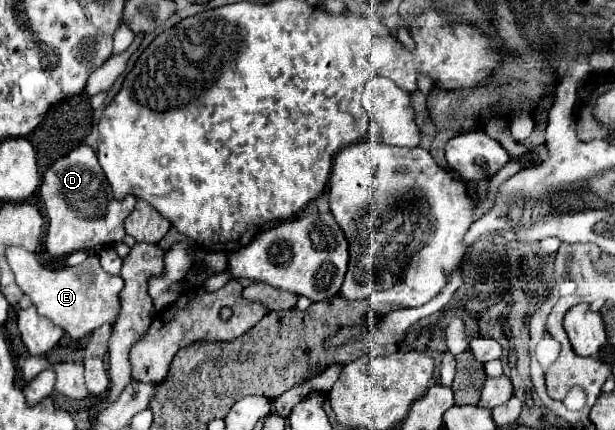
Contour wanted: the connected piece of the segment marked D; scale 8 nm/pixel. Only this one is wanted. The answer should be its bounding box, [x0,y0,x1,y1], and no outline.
[40,145,136,259]

